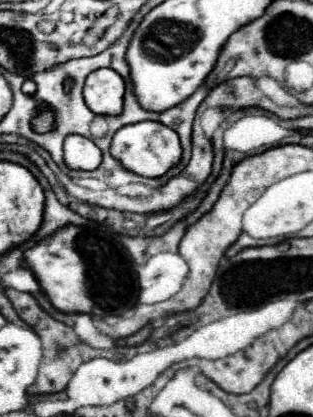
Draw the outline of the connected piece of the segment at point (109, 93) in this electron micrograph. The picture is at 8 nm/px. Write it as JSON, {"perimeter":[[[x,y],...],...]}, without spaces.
{"perimeter":[[[99,68],[91,72],[83,86],[85,104],[91,108],[91,112],[103,116],[117,116],[123,112],[123,94],[125,82],[111,68]]]}

